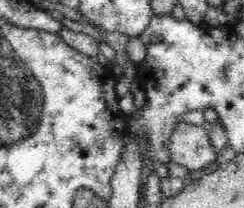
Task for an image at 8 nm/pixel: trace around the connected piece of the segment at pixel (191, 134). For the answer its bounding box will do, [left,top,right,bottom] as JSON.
[169,121,219,171]

